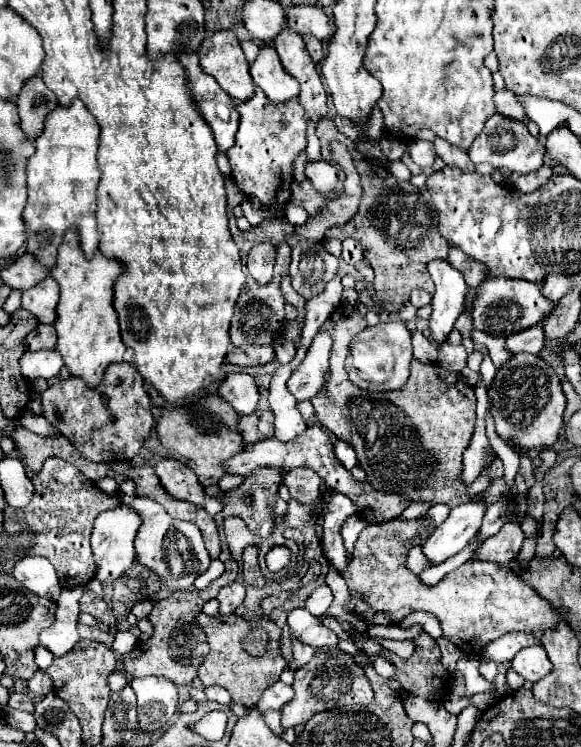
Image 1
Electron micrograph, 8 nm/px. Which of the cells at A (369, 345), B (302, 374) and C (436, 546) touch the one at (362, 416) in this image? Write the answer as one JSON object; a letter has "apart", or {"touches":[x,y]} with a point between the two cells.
{"A":{"touches":[366,389]},"B":{"touches":[328,361]},"C":{"touches":[465,502]}}

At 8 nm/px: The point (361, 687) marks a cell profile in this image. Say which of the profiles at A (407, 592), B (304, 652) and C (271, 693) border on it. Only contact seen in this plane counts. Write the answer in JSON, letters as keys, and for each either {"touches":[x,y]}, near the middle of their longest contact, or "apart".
{"A":"apart","B":{"touches":[306,663]},"C":{"touches":[291,698]}}

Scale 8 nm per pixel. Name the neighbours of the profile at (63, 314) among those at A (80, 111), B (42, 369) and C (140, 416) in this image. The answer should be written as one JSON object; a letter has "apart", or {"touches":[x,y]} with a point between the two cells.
{"A":{"touches":[80,246]},"B":{"touches":[60,355]},"C":{"touches":[102,376]}}

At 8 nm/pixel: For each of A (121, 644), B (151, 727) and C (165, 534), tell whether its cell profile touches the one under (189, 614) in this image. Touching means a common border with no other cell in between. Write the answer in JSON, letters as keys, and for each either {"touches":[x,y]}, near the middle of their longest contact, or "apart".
{"A":{"touches":[132,649]},"B":{"touches":[157,676]},"C":{"touches":[183,589]}}

